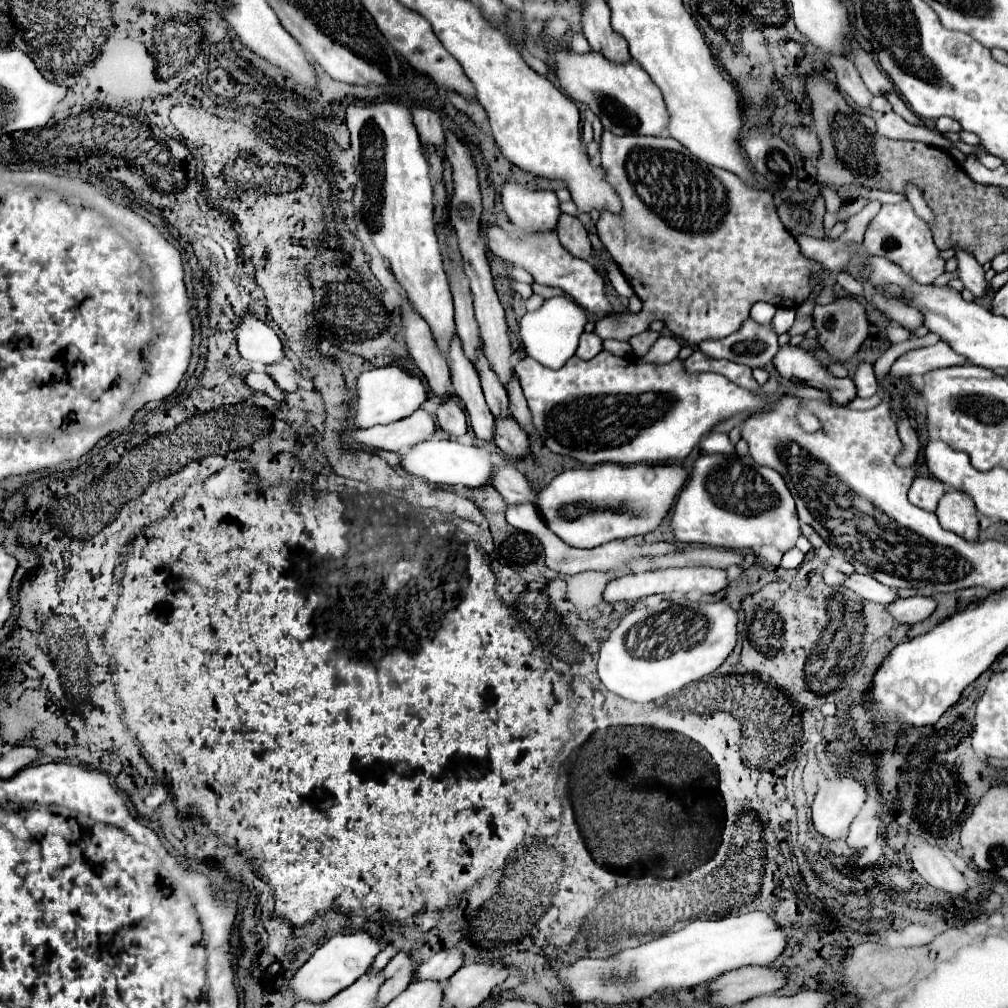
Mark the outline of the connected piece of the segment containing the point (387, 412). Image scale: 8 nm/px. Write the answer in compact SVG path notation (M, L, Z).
M398 365L376 367L358 377L356 399L350 403L350 417L360 429L368 429L372 425L386 425L392 421L400 421L412 415L420 405L428 399L426 385L422 379Z

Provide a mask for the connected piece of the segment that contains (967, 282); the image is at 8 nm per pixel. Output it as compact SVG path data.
M958 245L954 247L954 251L956 251L956 259L958 259L958 279L976 297L984 297L986 291L988 291L988 283L984 279L982 265L976 259L972 259L972 253L960 249Z

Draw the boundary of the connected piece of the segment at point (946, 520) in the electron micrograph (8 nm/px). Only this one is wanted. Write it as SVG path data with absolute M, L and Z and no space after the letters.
M946 491L938 503L936 517L940 525L966 541L978 539L978 517L972 497L962 491Z

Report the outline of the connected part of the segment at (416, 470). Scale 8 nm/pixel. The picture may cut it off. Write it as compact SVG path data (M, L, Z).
M430 439L414 445L402 453L402 469L410 475L424 477L436 485L460 485L460 487L484 487L490 483L496 461L482 453L476 445L464 445L452 439Z

